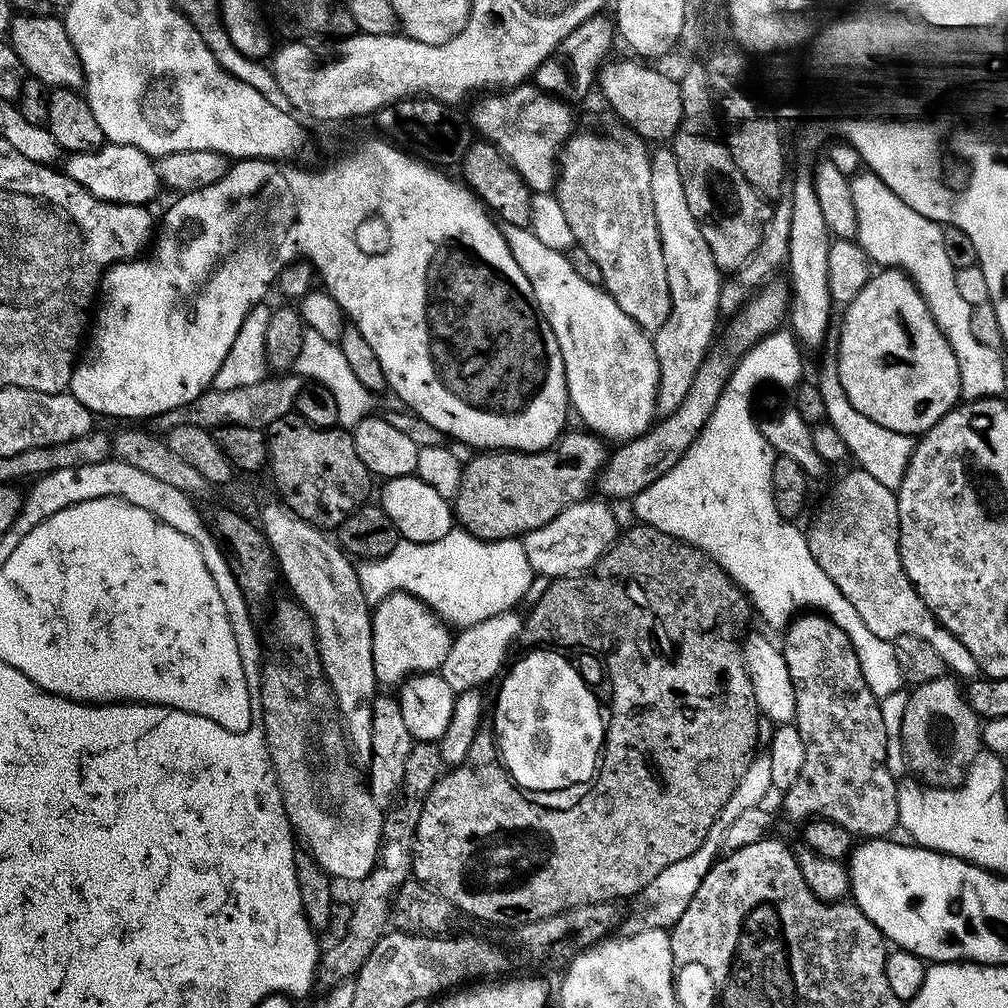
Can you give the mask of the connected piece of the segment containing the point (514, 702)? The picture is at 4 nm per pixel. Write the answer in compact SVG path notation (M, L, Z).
M550 646L533 647L521 660L514 660L512 669L510 664L499 681L496 714L492 716L492 724L500 727L501 748L509 768L521 785L533 788L558 788L584 779L591 771L591 762L600 758L606 731L606 716L592 693L593 685L579 676L565 653L556 652Z

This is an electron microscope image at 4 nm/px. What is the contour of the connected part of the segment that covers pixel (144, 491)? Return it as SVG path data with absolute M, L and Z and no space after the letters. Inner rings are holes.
M109 458L97 464L80 464L72 470L72 480L64 480L64 488L56 488L56 492L68 492L68 508L78 502L90 502L94 498L119 496L127 504L146 510L161 524L170 526L178 530L178 534L193 540L202 554L202 562L206 562L206 570L211 570L216 560L220 560L220 564L228 564L211 527L200 517L199 510L192 505L193 497L170 486L170 482L162 482L158 478L153 478L151 474L146 474L146 470L138 470L138 466L130 466L125 460Z

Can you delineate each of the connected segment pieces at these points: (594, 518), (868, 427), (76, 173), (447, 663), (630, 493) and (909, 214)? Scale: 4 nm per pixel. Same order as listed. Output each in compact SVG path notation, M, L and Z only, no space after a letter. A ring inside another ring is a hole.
M585 498L576 504L566 505L550 522L546 522L542 526L524 533L522 541L526 558L529 559L530 566L537 577L548 576L547 578L559 578L562 576L584 574L591 569L588 568L591 564L597 563L596 565L599 565L601 563L604 553L612 547L618 536L618 531L616 532L616 516L607 508L609 505L603 499L592 499Z
M824 356L820 360L820 369L816 372L814 383L822 394L823 405L825 406L824 420L838 432L842 441L848 447L849 455L860 464L859 467L870 478L878 478L882 486L893 490L900 487L902 478L906 474L906 466L912 457L914 447L913 437L904 436L894 430L886 430L886 426L878 426L870 418L866 418L846 398L846 390L842 390L842 378L838 378L837 357Z
M108 142L92 152L77 152L69 155L68 158L66 175L72 179L72 183L81 184L91 196L96 197L97 200L106 200L109 204L148 206L155 198L156 191L162 188L157 161L129 144Z
M511 610L498 613L477 624L461 627L453 635L450 650L438 669L438 675L444 679L446 686L450 686L452 692L463 694L463 692L470 691L471 688L478 687L479 684L486 683L487 680L494 679L495 681L501 675L509 659L508 647L518 640L522 632L522 616L519 616L517 612Z
M708 352L704 361L698 366L694 380L690 384L685 397L674 412L667 413L661 422L653 423L647 432L635 436L632 440L621 443L616 453L607 457L606 463L598 473L599 495L612 500L631 501L637 493L641 492L650 482L654 482L670 466L674 466L682 458L682 454L700 435L704 423L710 418L714 406L718 406L718 398L726 386L734 367L734 356L728 352ZM609 496L609 497L608 497ZM612 499L612 500L611 500Z
M860 174L851 181L854 210L857 211L855 241L873 265L888 270L899 270L916 283L934 322L938 322L942 335L950 342L958 358L960 390L968 400L986 396L999 397L1004 388L1004 360L1001 353L984 346L970 330L973 301L968 301L956 285L956 268L952 256L944 245L945 229L935 220L910 210L898 194L894 194L876 176Z

